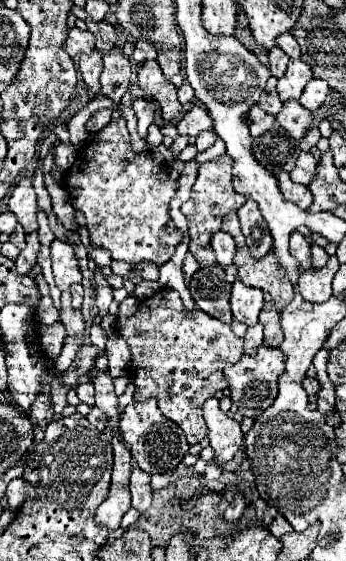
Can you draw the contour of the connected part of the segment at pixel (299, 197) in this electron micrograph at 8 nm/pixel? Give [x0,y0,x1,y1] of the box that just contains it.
[278,173,312,209]

